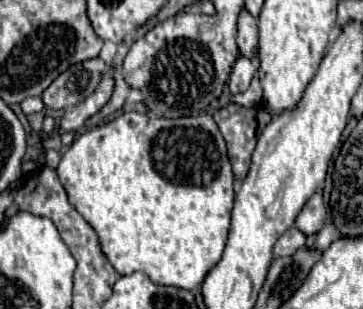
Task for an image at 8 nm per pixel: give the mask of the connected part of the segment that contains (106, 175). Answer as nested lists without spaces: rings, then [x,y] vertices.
[[[124,112],[116,120],[80,134],[72,142],[72,146],[64,152],[56,172],[58,172],[58,178],[60,178],[62,186],[68,192],[70,204],[74,204],[74,208],[98,232],[102,252],[108,256],[110,264],[116,268],[118,274],[126,276],[126,274],[132,274],[132,272],[144,272],[154,284],[178,286],[178,288],[192,290],[192,288],[200,286],[204,282],[206,274],[210,272],[210,268],[214,268],[220,262],[222,250],[224,250],[224,244],[226,244],[226,238],[228,238],[230,214],[232,214],[232,204],[234,204],[234,176],[232,176],[232,166],[230,166],[228,156],[226,156],[224,138],[222,138],[216,122],[212,120],[212,116],[190,116],[190,118],[170,120],[170,118],[152,118],[152,116],[140,114],[140,112]]]

